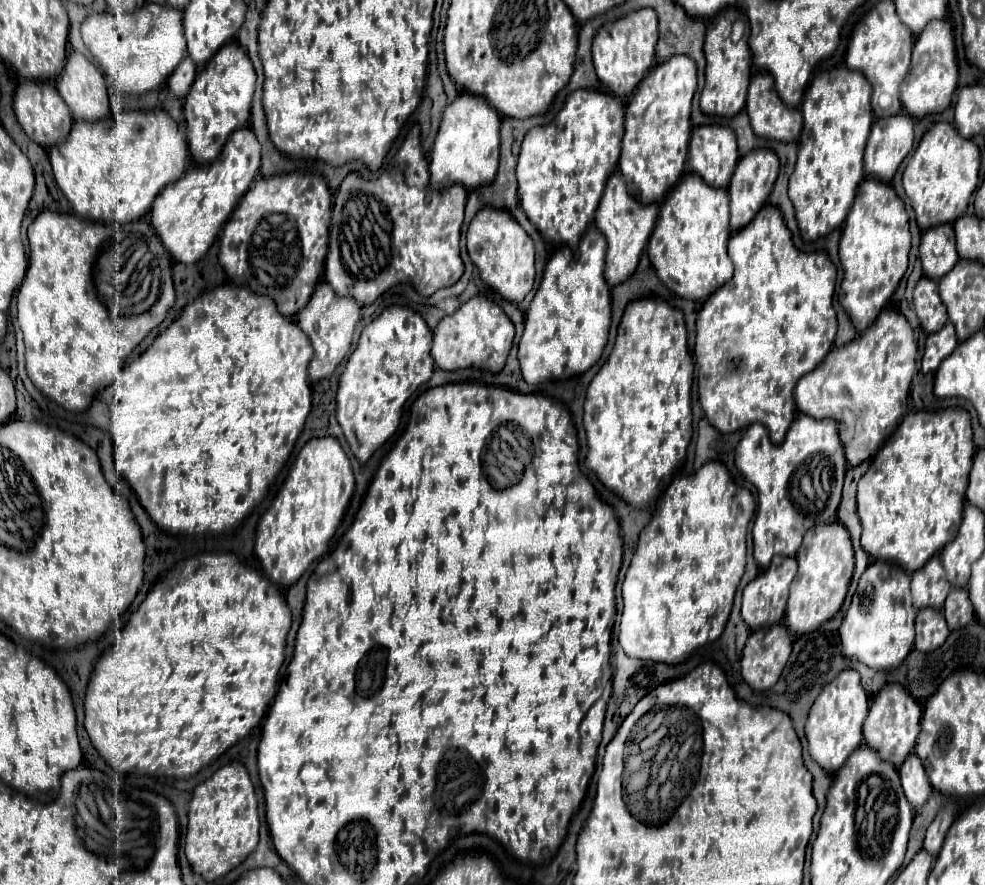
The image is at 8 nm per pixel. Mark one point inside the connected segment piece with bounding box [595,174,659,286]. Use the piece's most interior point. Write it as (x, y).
(626, 223)

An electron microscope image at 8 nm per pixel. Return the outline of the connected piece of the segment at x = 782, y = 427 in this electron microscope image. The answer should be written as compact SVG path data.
M765 204L753 222L731 236L729 256L735 266L733 278L715 290L697 314L693 356L699 366L699 402L715 430L735 432L753 422L761 422L769 430L773 442L779 444L795 418L793 390L797 380L811 372L835 342L837 316L833 308L833 292L837 270L827 252L807 254L795 248L783 212L773 204Z

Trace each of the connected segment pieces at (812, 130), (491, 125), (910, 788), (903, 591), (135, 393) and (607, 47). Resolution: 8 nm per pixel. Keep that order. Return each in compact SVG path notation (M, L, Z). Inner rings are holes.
M835 66L811 80L801 102L801 112L805 124L799 138L797 164L789 178L789 198L795 206L803 240L817 240L845 222L855 190L865 176L863 150L873 124L869 82L847 66Z
M461 92L443 112L443 120L441 120L441 128L437 132L433 150L431 150L431 184L433 188L441 190L445 186L451 186L455 182L461 182L465 188L475 188L479 184L491 182L495 178L497 166L499 166L499 124L501 124L501 116L497 114L497 110L493 110L491 106L487 106L487 102L483 98L477 98L473 94Z
M915 752L909 754L909 758L901 764L899 774L901 774L901 784L903 784L903 790L905 790L909 804L911 806L925 804L933 788L929 786L925 766L921 766L921 758L917 758Z
M875 560L869 564L869 570L865 570L865 574L859 578L857 594L853 596L851 608L847 610L847 616L839 630L845 656L857 658L859 662L873 670L891 670L903 662L903 658L913 648L915 640L913 622L917 614L911 602L909 582L911 576L891 562ZM869 586L871 586L871 594L867 596L869 606L865 606L865 592ZM897 620L901 624L895 624Z
M223 284L209 292L199 294L191 304L187 304L181 316L163 330L155 342L127 368L121 370L117 382L113 382L115 402L111 402L111 434L115 440L115 464L117 472L121 472L131 488L135 490L141 506L149 514L149 518L163 531L170 534L185 535L190 529L199 532L223 532L235 528L253 506L265 496L269 484L289 458L293 444L303 430L305 418L311 408L311 388L307 380L309 358L313 358L313 350L309 350L309 338L301 334L301 328L295 320L285 318L273 298L265 298L265 294L253 294L247 286Z
M639 8L615 20L611 28L599 28L593 38L593 64L599 80L615 96L629 96L641 78L651 70L657 44L657 12L653 8Z

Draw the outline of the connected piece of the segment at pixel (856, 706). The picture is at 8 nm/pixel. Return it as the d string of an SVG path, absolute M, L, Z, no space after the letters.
M851 668L841 670L837 674L837 678L833 678L833 682L825 684L821 694L815 698L813 710L809 710L805 734L809 740L809 752L811 752L813 760L819 762L827 772L835 774L845 764L849 754L863 744L861 728L863 728L867 710L869 710L869 696L865 694L865 690L861 686L859 672L855 672Z

